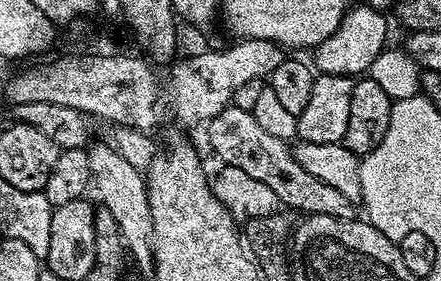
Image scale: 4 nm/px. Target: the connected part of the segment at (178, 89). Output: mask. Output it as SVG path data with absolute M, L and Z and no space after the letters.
M245 38L236 41L229 49L206 51L178 62L172 69L172 97L174 115L184 125L207 124L227 108L234 91L243 83L261 80L286 59L283 46L272 40Z

